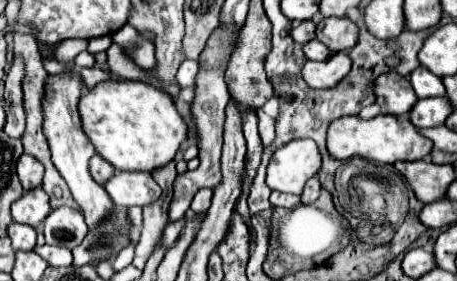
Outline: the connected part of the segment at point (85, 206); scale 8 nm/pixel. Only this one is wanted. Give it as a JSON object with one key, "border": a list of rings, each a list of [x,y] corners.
{"border":[[[71,69],[65,75],[49,75],[47,91],[45,91],[45,99],[43,99],[43,113],[45,113],[43,131],[49,141],[55,167],[67,181],[67,185],[73,193],[73,199],[81,207],[89,231],[93,231],[99,223],[103,223],[103,219],[109,217],[109,211],[113,211],[113,201],[109,199],[105,187],[95,183],[89,173],[89,159],[95,155],[95,147],[89,141],[89,137],[85,137],[83,127],[81,127],[81,117],[79,117],[79,107],[77,107],[81,89],[83,89],[81,79]]]}

